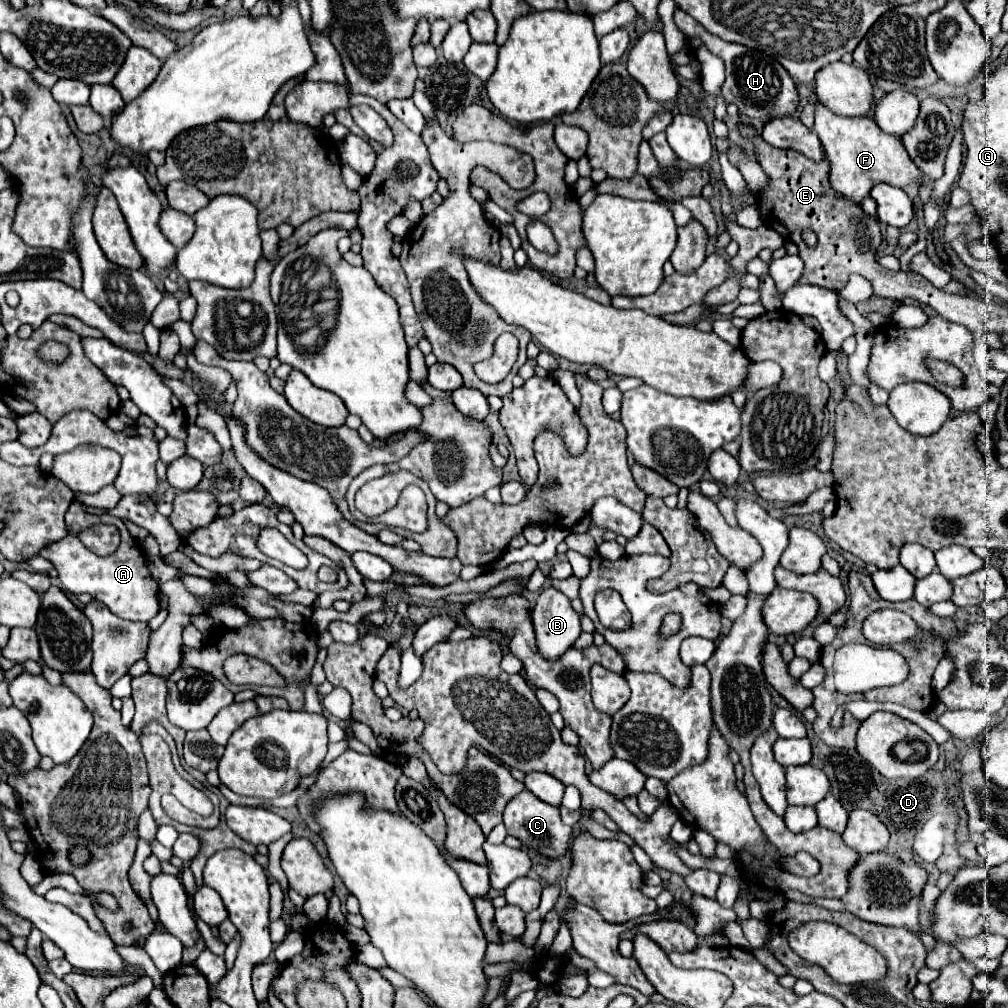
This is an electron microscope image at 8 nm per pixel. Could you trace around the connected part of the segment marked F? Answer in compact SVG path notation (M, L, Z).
M816 101L816 125L826 159L830 161L830 183L834 191L840 191L846 199L862 201L870 189L878 183L887 183L895 187L920 185L922 173L906 153L902 141L884 133L872 117L840 117L834 115L828 107Z

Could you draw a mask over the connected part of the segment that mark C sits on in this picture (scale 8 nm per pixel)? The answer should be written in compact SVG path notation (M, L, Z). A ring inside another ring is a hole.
M522 789L516 797L512 797L508 801L508 805L504 809L504 825L510 835L514 835L522 841L524 847L534 849L534 851L554 857L554 859L564 855L570 847L570 841L572 841L572 827L568 827L560 821L560 809L540 801L528 789Z

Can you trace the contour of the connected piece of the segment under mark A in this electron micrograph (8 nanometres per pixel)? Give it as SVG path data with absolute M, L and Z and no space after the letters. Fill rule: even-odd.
M72 501L70 509L68 509L68 521L66 523L68 523L68 529L74 533L74 539L54 541L54 543L46 545L44 549L40 549L40 553L38 553L40 557L48 559L54 565L62 585L68 591L72 591L74 595L90 593L94 599L108 605L108 609L112 609L112 613L118 615L120 619L150 621L152 617L156 617L160 611L160 607L158 607L158 583L150 577L150 573L144 565L144 555L142 555L136 539L128 533L124 521L114 517L114 515L86 513L80 501ZM94 523L112 523L118 527L122 541L120 541L120 547L116 553L112 553L108 557L98 557L80 543L78 533L84 527L90 527Z

